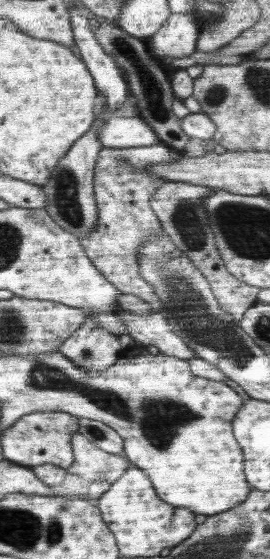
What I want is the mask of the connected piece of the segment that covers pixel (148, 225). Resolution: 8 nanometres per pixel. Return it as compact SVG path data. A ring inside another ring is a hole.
M163 143L149 147L102 148L98 154L93 179L99 222L93 233L79 239L85 254L108 283L121 294L139 297L147 302L153 311L161 310L163 305L152 288L139 275L137 250L145 236L157 234L162 230L158 218L150 209L150 201L164 180L148 175L146 168L174 161L180 156L181 152Z

